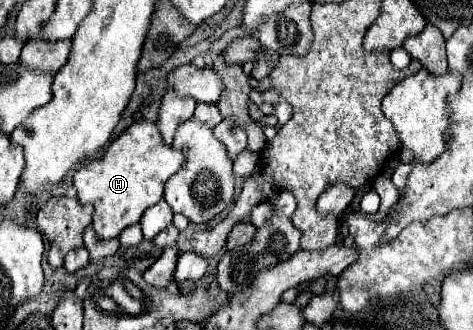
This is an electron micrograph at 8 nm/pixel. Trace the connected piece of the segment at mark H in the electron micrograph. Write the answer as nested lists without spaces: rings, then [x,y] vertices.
[[[132,123],[116,141],[112,141],[100,159],[84,161],[74,173],[78,201],[94,205],[94,231],[102,239],[114,239],[126,227],[138,223],[148,207],[164,199],[164,185],[182,167],[182,163],[182,151],[168,147],[162,141],[156,123]]]

